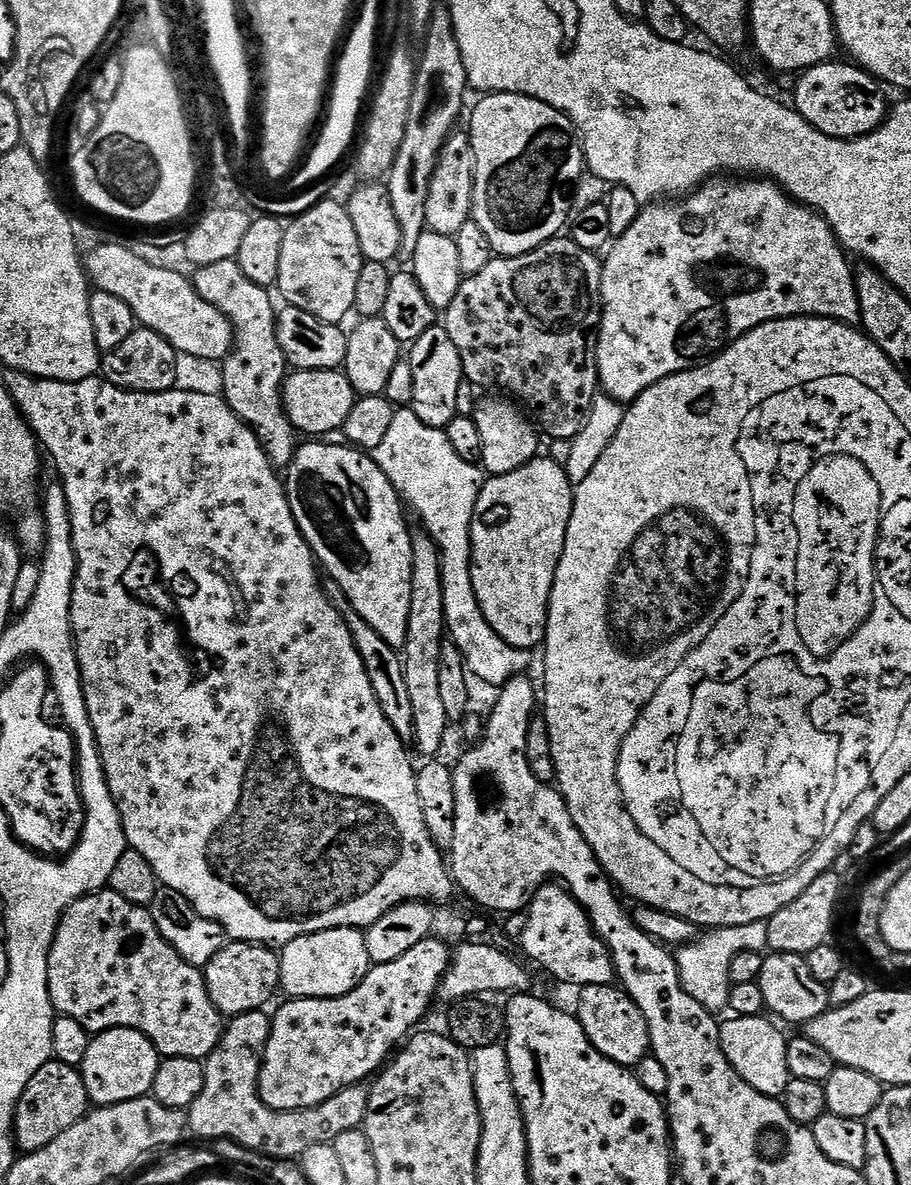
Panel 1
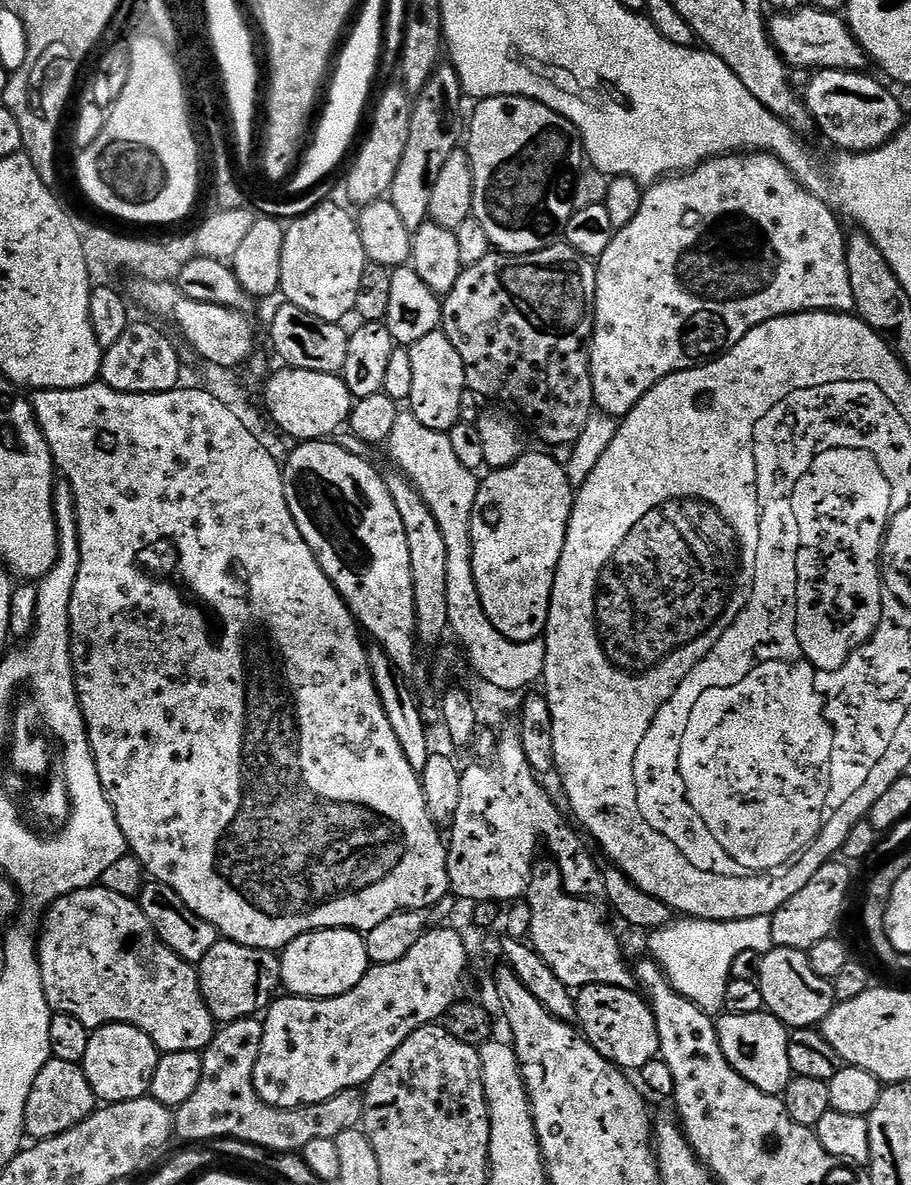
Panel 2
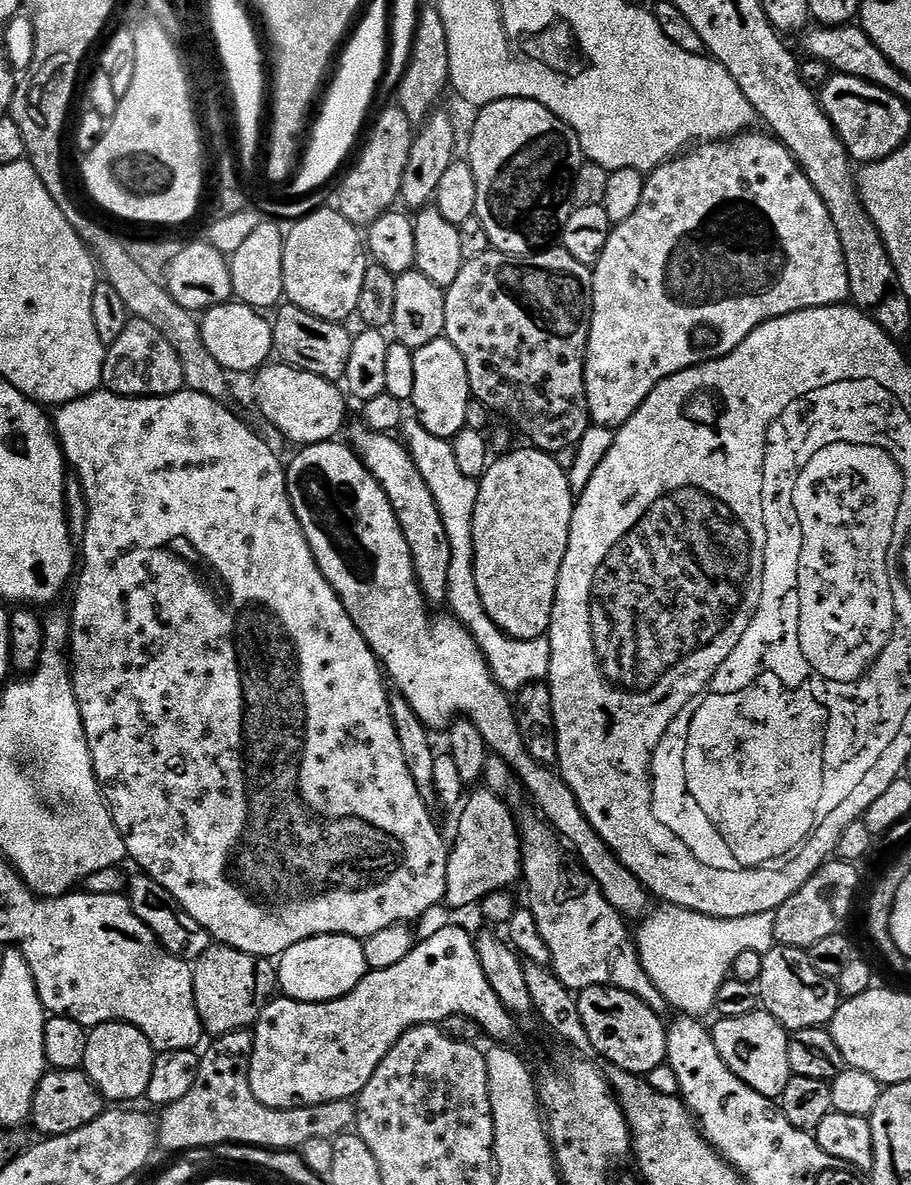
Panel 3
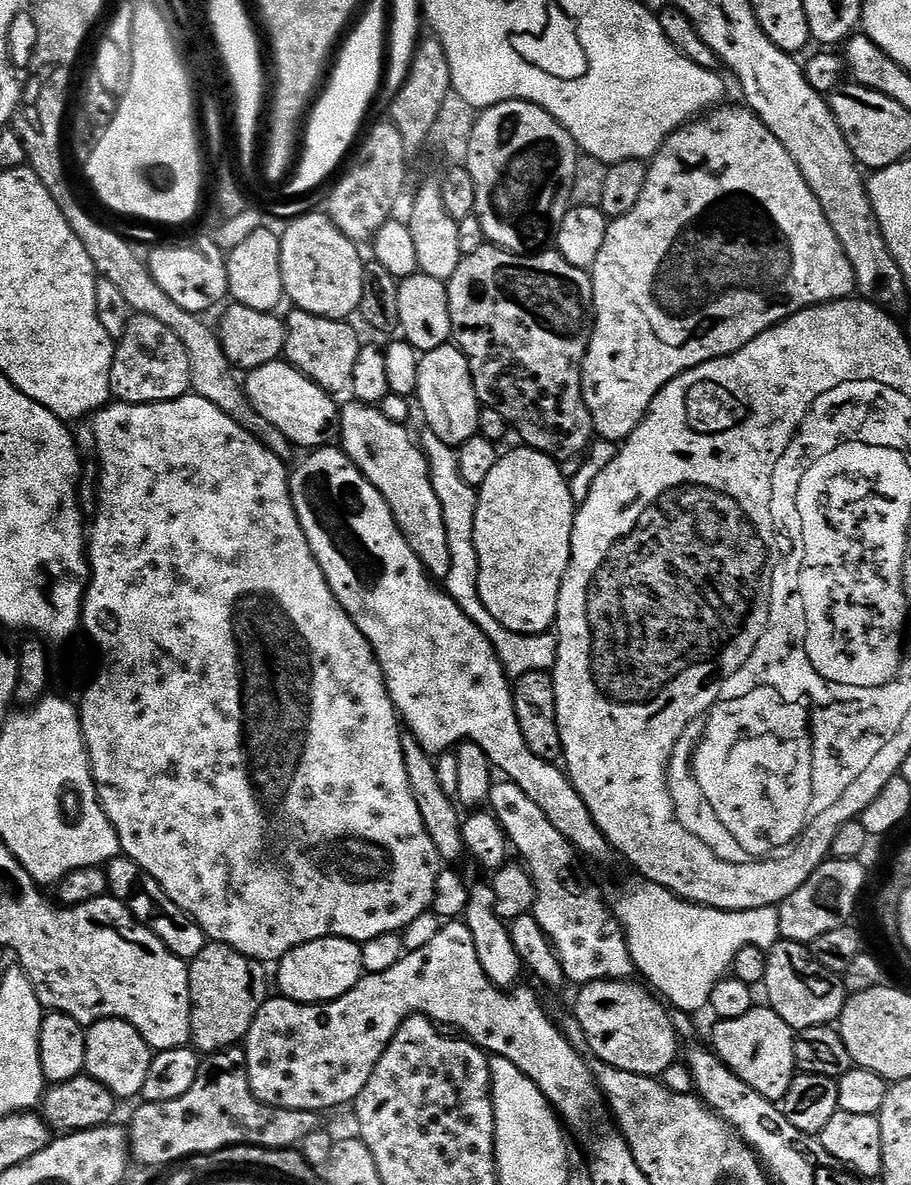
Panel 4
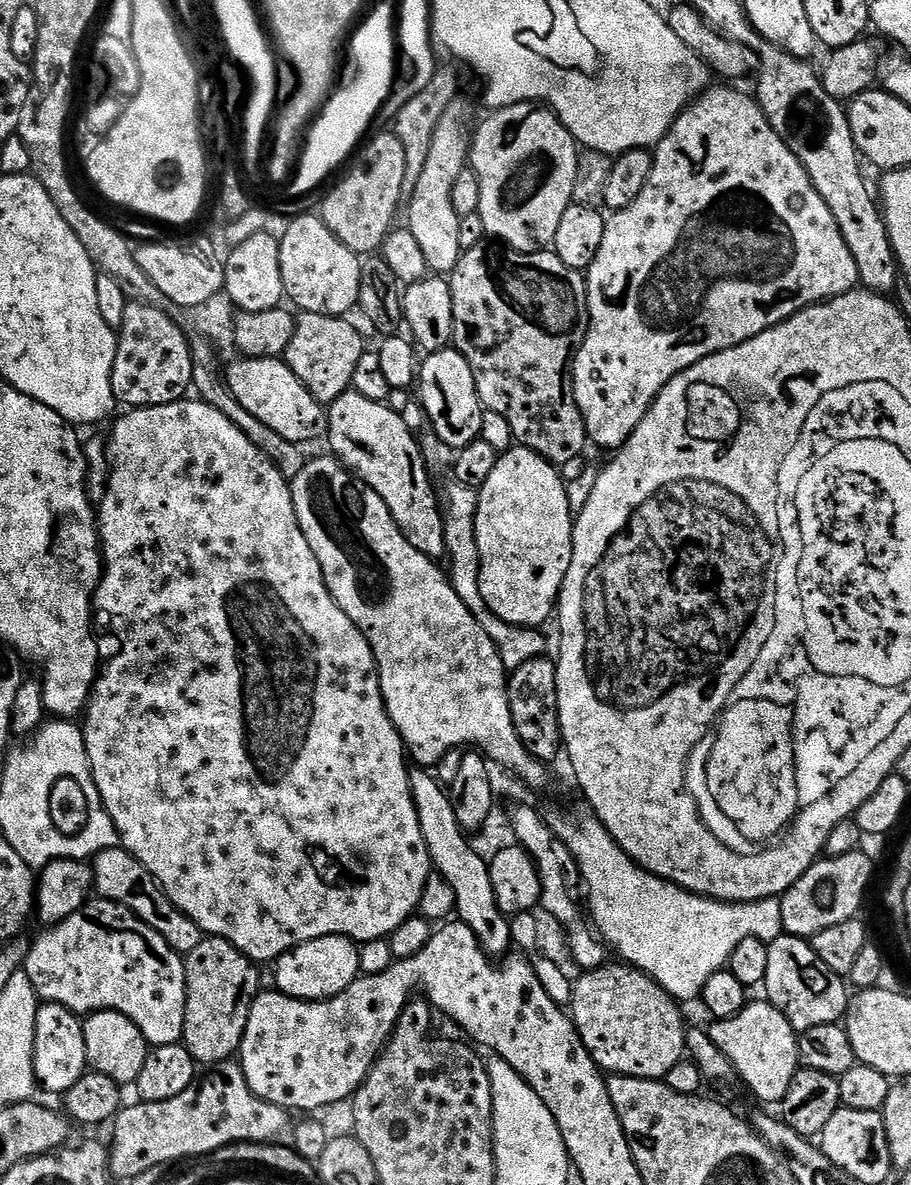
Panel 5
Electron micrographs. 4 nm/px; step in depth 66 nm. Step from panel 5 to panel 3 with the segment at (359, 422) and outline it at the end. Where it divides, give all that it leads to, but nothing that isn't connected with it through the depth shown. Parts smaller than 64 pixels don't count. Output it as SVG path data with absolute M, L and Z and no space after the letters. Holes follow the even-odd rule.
M371 430L365 433L360 440L358 455L372 477L382 486L398 518L398 526L406 538L406 546L410 546L410 554L416 567L416 581L424 599L432 606L447 605L450 586L450 538L446 538L446 526L442 522L442 514L438 514L434 494L430 494L430 486L426 486L407 447L395 435Z

